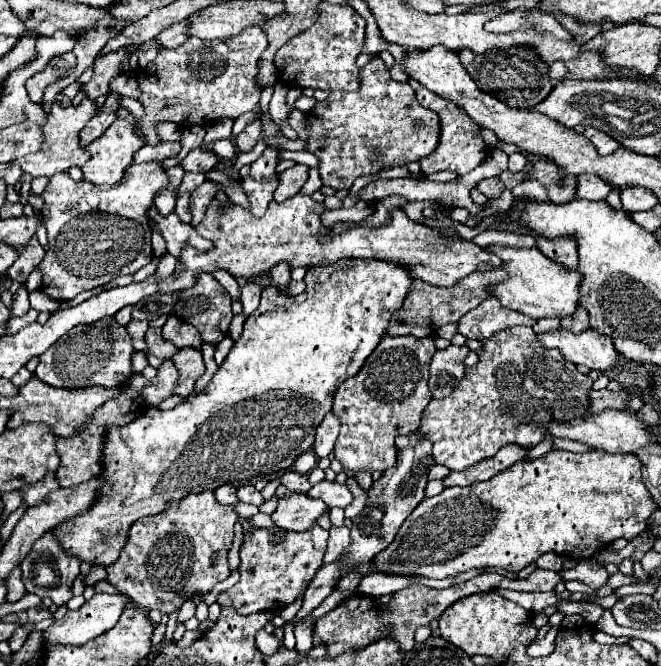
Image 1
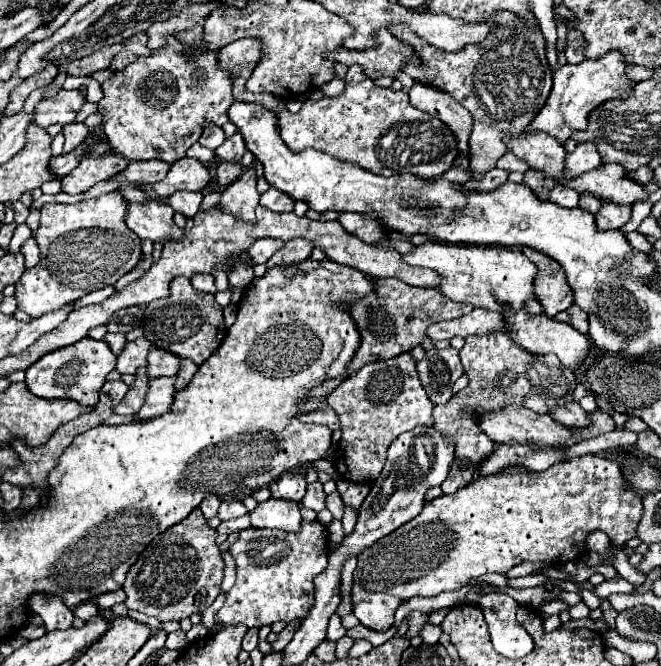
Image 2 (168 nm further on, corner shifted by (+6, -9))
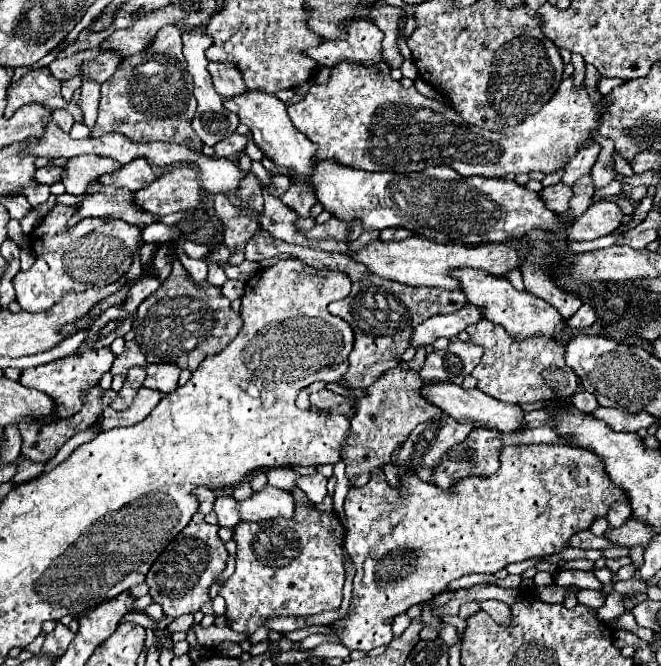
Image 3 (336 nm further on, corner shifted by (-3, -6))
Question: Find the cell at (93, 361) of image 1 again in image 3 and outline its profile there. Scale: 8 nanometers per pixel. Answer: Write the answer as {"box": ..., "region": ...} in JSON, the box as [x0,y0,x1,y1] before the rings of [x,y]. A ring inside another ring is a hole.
{"box":[19,348,115,418],"region":[[[111,348],[87,350],[83,354],[71,354],[71,356],[53,360],[49,364],[27,368],[27,370],[23,370],[19,382],[25,384],[25,386],[29,386],[29,388],[41,390],[41,392],[49,394],[51,398],[55,398],[57,404],[59,404],[59,418],[69,418],[69,416],[77,414],[83,408],[85,398],[89,394],[89,388],[93,388],[93,386],[99,384],[101,376],[111,370],[113,360],[115,360],[115,354],[111,352]]]}

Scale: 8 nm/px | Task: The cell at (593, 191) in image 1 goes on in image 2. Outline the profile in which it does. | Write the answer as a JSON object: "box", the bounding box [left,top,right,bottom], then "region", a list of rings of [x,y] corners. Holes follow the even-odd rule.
{"box":[550,183,578,207],"region":[[[556,183],[554,189],[550,191],[550,201],[560,205],[560,207],[578,207],[578,191],[562,185],[562,183]]]}

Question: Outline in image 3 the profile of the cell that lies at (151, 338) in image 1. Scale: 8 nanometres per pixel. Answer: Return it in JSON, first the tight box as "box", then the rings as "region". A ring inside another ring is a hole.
{"box":[111,340,147,374],"region":[[[135,340],[125,344],[125,352],[121,356],[117,356],[111,372],[113,374],[127,374],[129,368],[133,368],[133,366],[143,366],[143,368],[147,366],[147,360],[145,360],[141,348],[135,344]]]}

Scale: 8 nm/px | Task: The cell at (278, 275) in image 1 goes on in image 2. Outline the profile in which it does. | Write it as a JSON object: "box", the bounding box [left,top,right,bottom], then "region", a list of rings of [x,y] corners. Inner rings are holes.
{"box":[268,239,314,267],"region":[[[304,239],[288,241],[286,247],[282,247],[276,255],[270,257],[268,267],[274,267],[274,265],[298,265],[300,261],[306,261],[310,257],[312,249],[314,249],[314,245],[310,241],[304,241]]]}

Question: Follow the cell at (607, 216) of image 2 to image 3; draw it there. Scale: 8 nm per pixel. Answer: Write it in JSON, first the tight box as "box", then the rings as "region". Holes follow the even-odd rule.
{"box":[567,202,623,242],"region":[[[595,202],[589,206],[585,214],[581,214],[573,224],[567,228],[567,240],[581,242],[581,240],[595,240],[599,236],[607,236],[621,226],[623,212],[615,202]]]}

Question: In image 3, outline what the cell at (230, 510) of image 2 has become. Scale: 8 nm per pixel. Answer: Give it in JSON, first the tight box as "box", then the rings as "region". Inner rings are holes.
{"box":[213,496,241,526],"region":[[[219,496],[213,508],[219,516],[219,526],[235,526],[241,522],[239,502],[233,496]]]}

